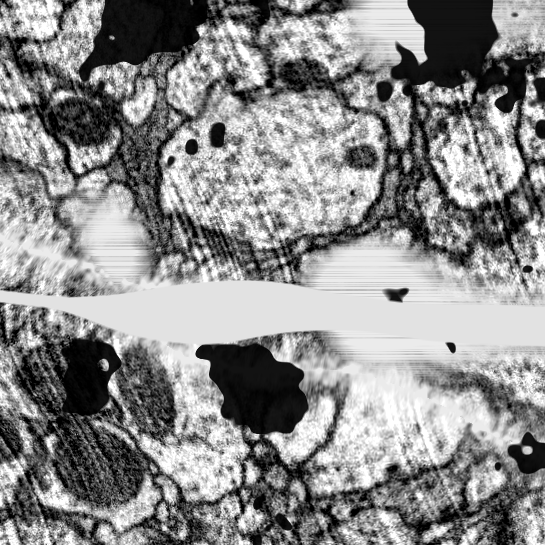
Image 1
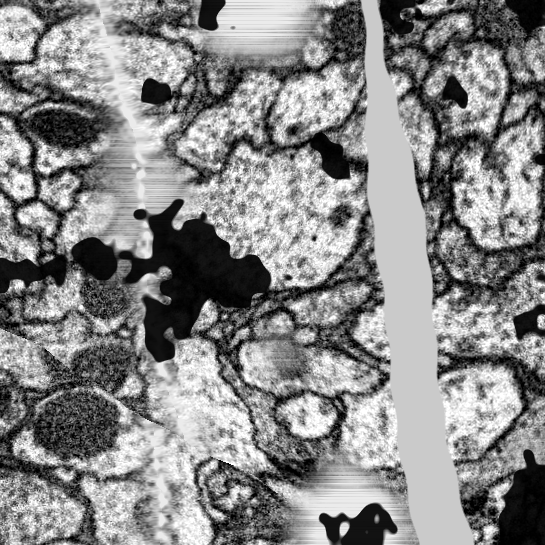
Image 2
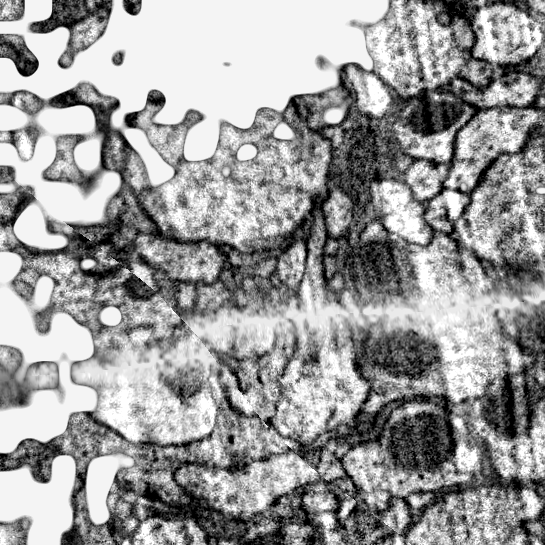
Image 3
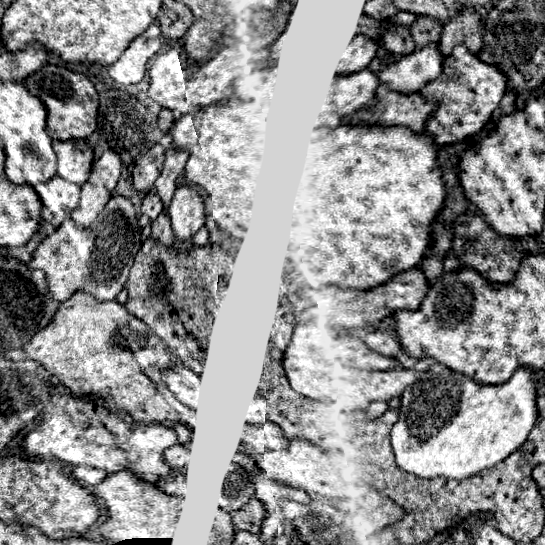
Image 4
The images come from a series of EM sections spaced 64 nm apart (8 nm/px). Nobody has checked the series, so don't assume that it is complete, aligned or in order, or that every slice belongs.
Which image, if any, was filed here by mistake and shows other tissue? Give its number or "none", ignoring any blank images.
none

